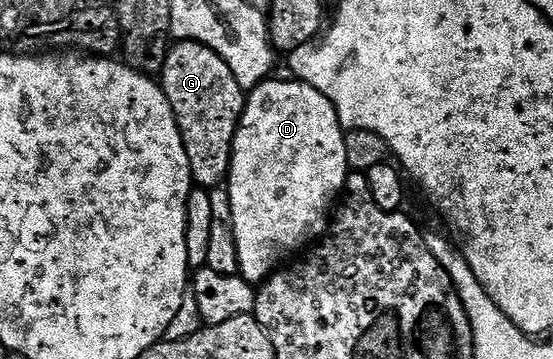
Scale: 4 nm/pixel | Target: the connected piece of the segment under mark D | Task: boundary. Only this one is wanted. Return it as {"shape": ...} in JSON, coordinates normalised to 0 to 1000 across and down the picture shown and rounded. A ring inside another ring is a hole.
{"shape":[[[497,220],[477,223],[463,245],[452,248],[445,270],[439,326],[421,396],[418,485],[407,515],[421,574],[421,652],[429,663],[432,769],[454,797],[472,794],[506,738],[561,694],[591,655],[602,582],[627,521],[631,487],[624,440],[624,359],[595,273],[546,223]]]}

